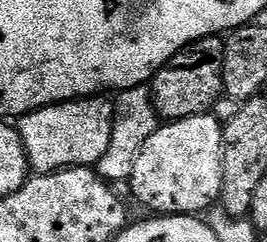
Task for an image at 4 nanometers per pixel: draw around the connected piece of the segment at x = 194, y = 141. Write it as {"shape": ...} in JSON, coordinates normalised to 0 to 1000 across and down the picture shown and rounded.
{"shape":[[[798,463],[753,467],[719,475],[704,492],[596,512],[581,550],[528,607],[509,653],[509,682],[479,744],[479,773],[539,860],[566,864],[558,872],[566,884],[757,888],[828,818],[831,760],[839,756],[835,504],[813,500],[801,479]]]}

